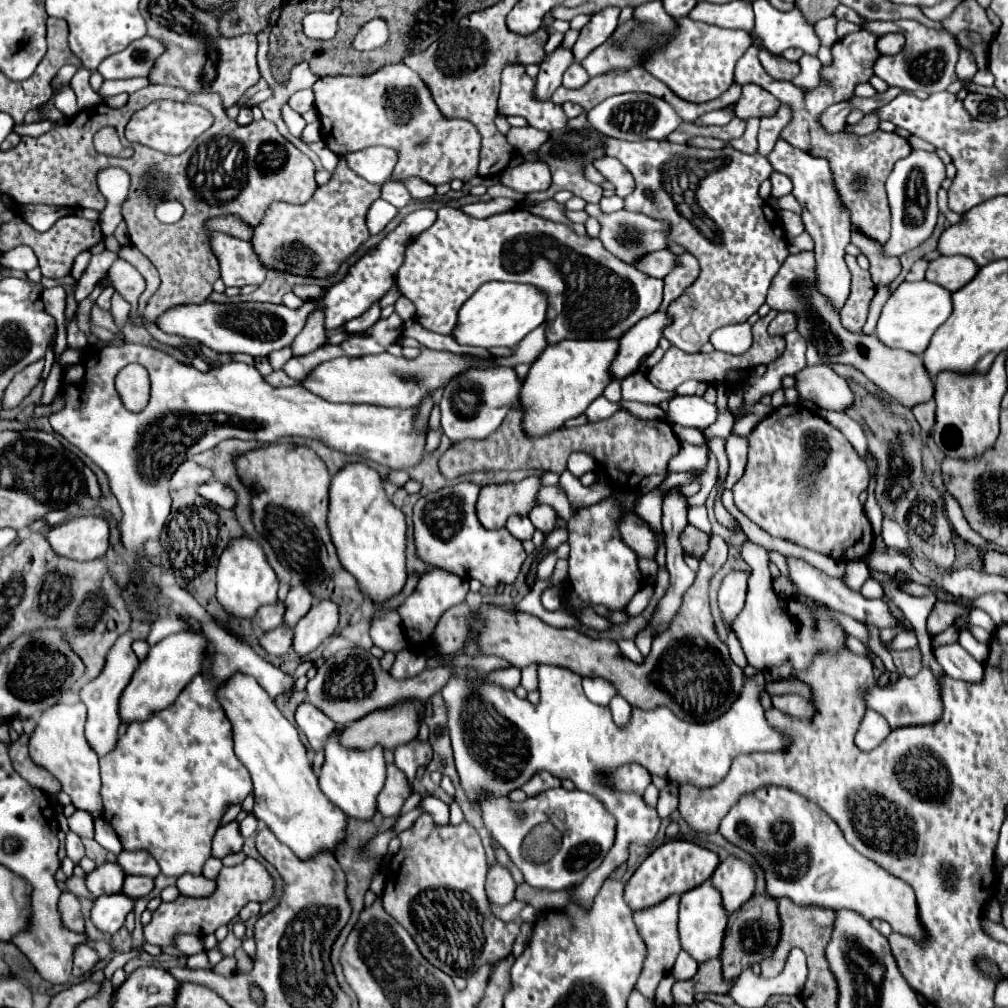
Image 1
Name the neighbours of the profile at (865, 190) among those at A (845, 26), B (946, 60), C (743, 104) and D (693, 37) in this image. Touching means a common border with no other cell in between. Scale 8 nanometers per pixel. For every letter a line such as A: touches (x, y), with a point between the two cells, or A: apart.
A: touches (850, 34)
B: touches (870, 32)
C: touches (765, 90)
D: touches (737, 61)

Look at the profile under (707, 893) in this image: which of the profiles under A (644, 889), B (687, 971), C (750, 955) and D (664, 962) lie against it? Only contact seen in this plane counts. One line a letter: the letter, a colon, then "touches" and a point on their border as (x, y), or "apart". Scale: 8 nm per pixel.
A: touches (694, 887)
B: touches (690, 956)
C: touches (723, 937)
D: touches (677, 923)

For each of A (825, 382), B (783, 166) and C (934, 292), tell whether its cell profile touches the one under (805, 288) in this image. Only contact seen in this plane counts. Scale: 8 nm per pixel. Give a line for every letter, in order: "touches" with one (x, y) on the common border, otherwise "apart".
A: touches (819, 363)
B: touches (819, 287)
C: touches (895, 348)

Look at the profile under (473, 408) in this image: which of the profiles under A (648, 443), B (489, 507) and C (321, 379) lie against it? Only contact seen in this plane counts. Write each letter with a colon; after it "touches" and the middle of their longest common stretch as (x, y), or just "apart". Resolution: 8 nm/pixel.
A: touches (490, 434)
B: apart
C: touches (460, 372)

